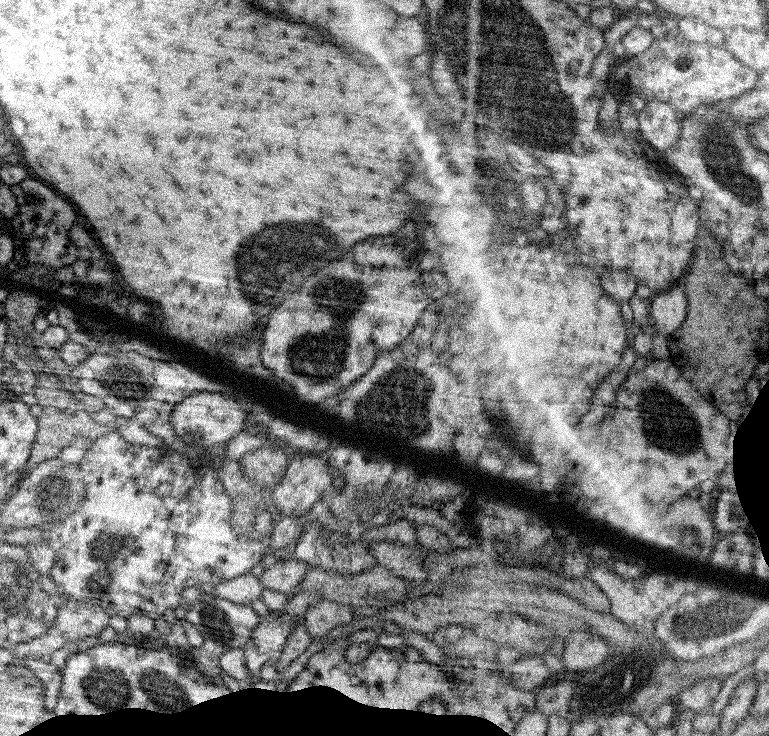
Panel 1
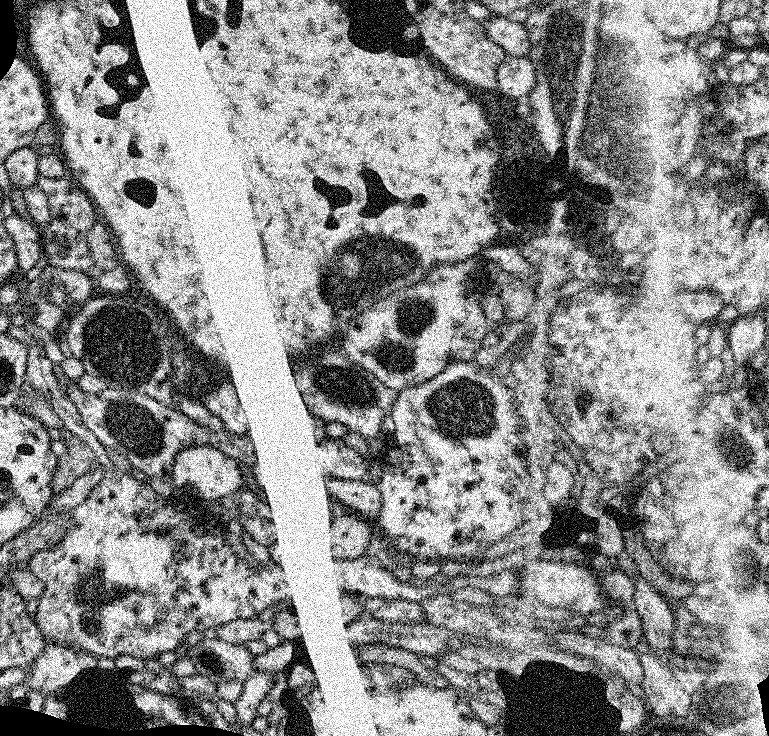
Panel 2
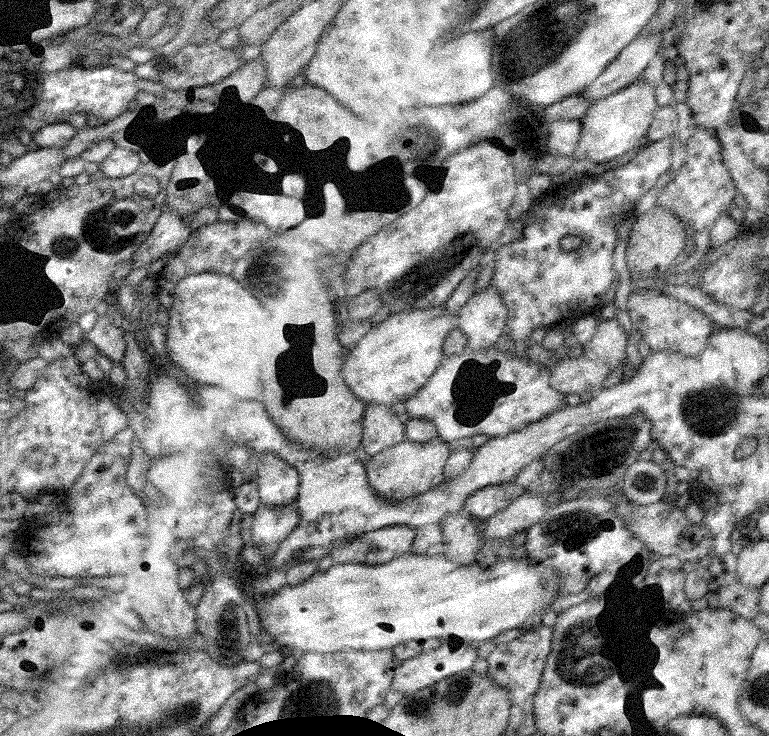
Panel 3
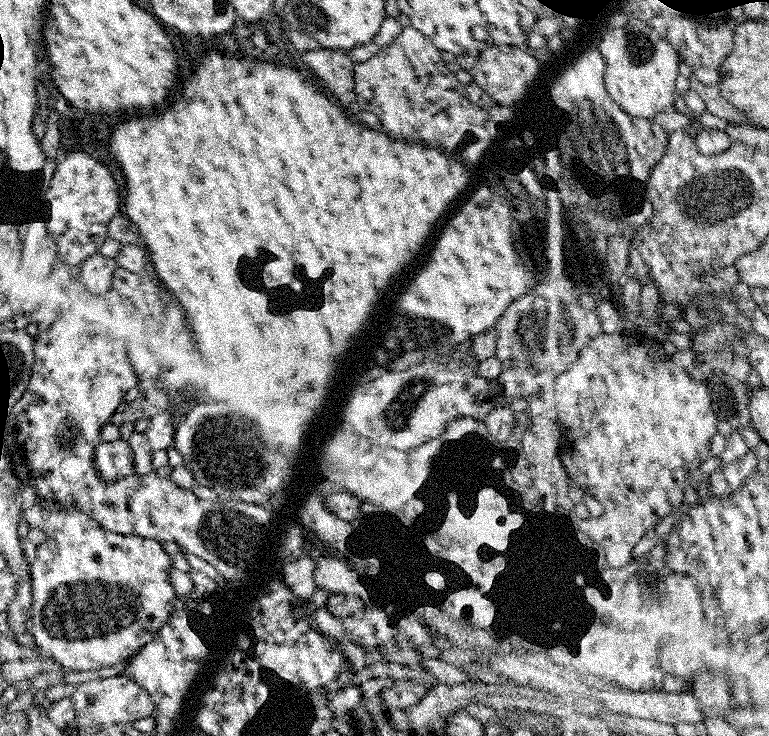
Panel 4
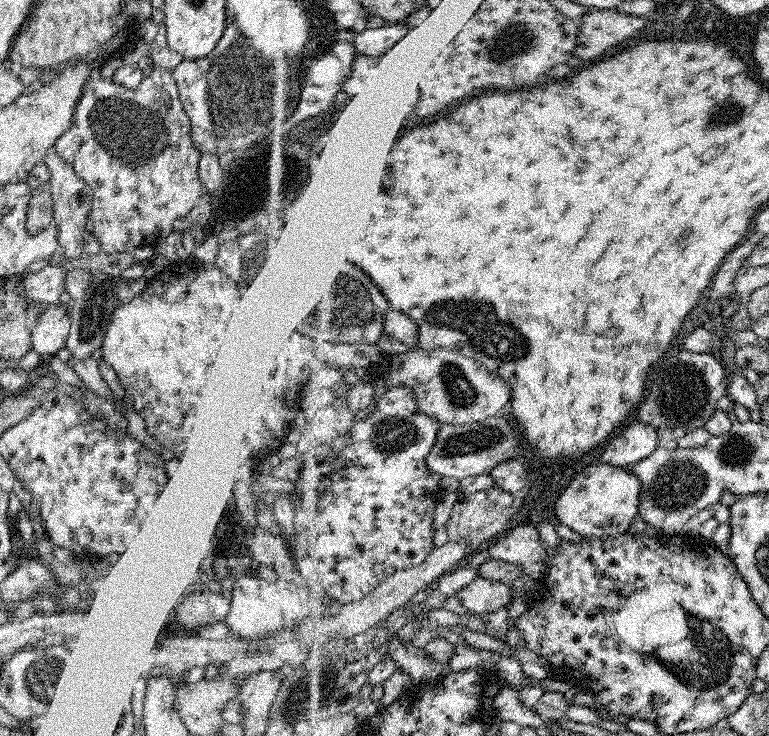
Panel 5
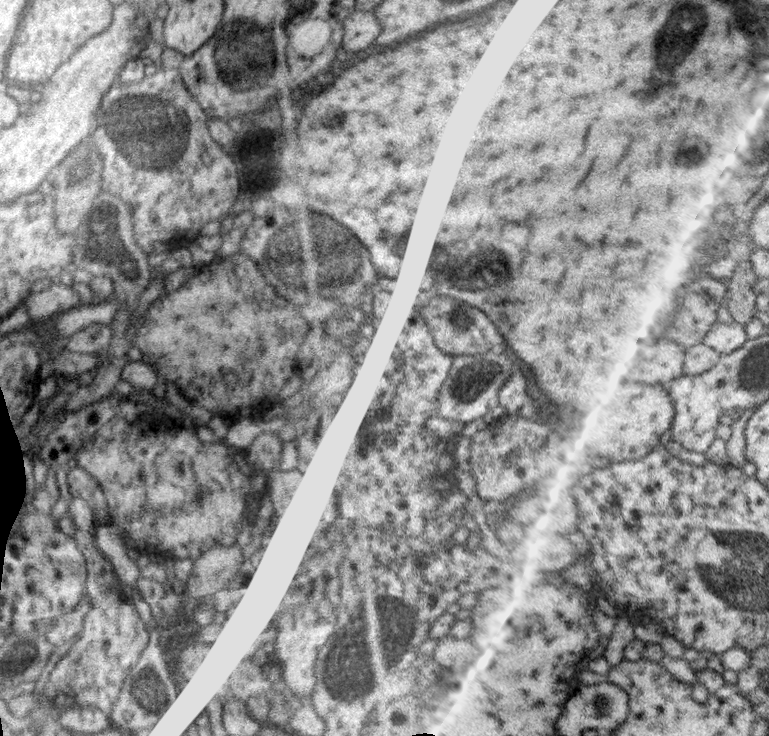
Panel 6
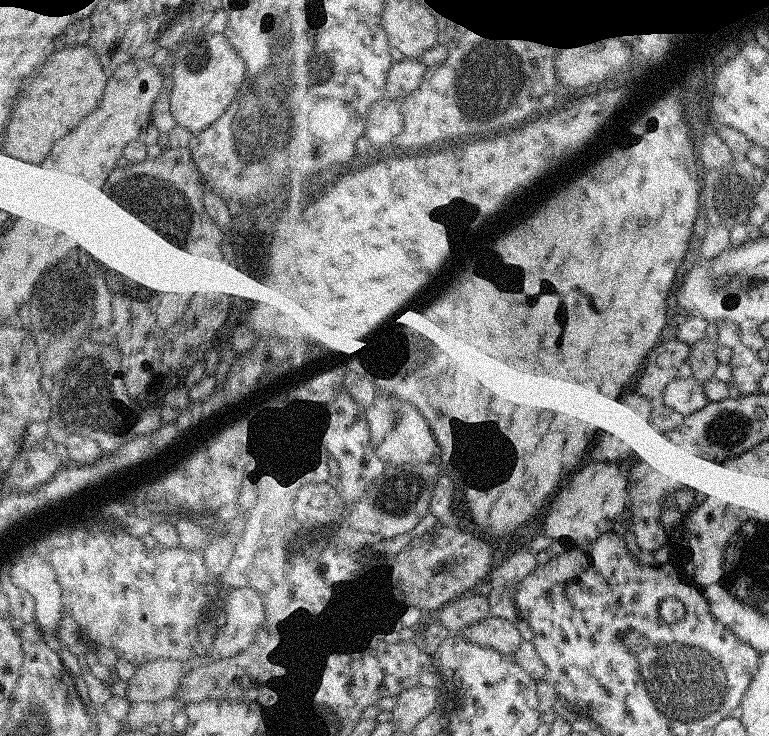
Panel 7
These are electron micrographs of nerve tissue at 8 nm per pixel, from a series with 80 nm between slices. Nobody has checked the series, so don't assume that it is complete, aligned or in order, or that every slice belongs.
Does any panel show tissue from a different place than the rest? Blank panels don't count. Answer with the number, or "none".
3

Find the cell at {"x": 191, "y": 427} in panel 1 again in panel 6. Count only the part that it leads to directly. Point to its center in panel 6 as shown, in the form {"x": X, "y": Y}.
{"x": 626, "y": 428}

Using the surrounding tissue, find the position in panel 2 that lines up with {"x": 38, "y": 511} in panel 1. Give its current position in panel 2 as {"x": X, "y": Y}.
{"x": 41, "y": 545}

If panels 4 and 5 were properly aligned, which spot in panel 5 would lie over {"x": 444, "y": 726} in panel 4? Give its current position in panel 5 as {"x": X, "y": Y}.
{"x": 415, "y": 680}

